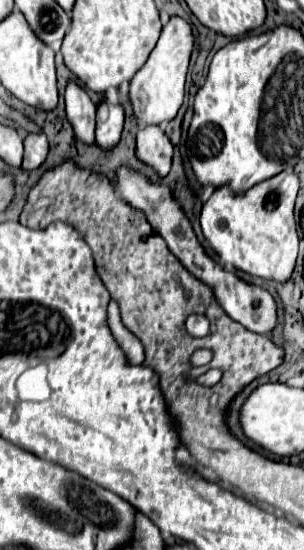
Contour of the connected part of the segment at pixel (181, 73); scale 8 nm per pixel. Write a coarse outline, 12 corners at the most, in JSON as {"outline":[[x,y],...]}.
{"outline":[[173,16],[131,80],[145,126],[175,118],[195,46],[193,24]]}

